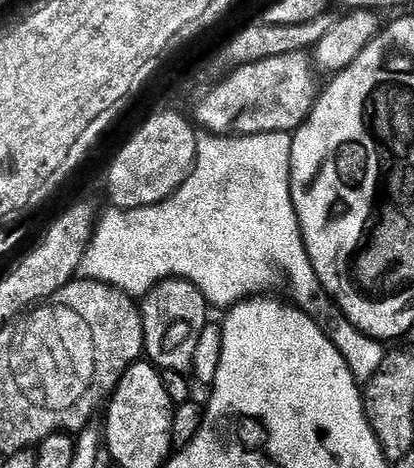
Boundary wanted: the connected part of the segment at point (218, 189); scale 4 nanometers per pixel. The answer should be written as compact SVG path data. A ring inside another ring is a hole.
M263 132L257 136L242 136L233 134L230 136L213 136L204 134L196 142L196 165L186 178L186 182L174 195L163 200L160 204L151 204L145 208L112 208L108 213L101 215L94 225L92 240L88 243L88 249L84 251L84 257L80 263L79 275L81 277L97 280L102 284L108 284L119 292L126 293L133 298L142 298L158 282L179 278L189 280L195 288L204 295L213 309L227 310L233 304L239 304L241 300L260 298L265 294L276 294L279 288L288 287L292 291L291 299L299 307L303 308L313 320L323 321L323 316L334 312L334 305L322 291L320 281L316 278L316 272L308 262L308 254L304 251L304 239L300 236L300 223L296 218L296 211L292 205L292 136L287 132Z

